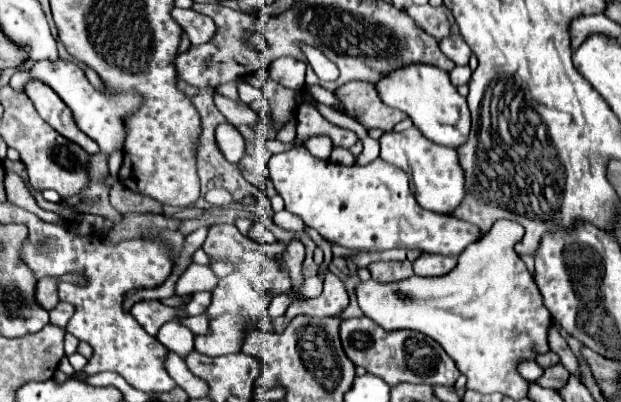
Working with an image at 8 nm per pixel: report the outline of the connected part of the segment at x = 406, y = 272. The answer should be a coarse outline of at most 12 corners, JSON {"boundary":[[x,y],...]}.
{"boundary":[[374,262],[372,280],[396,282],[410,278],[412,262]]}

